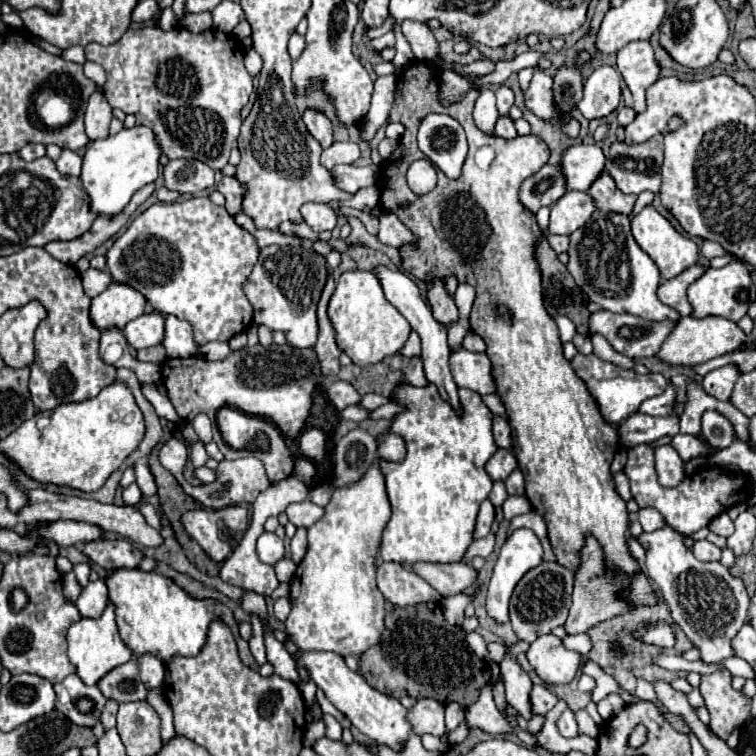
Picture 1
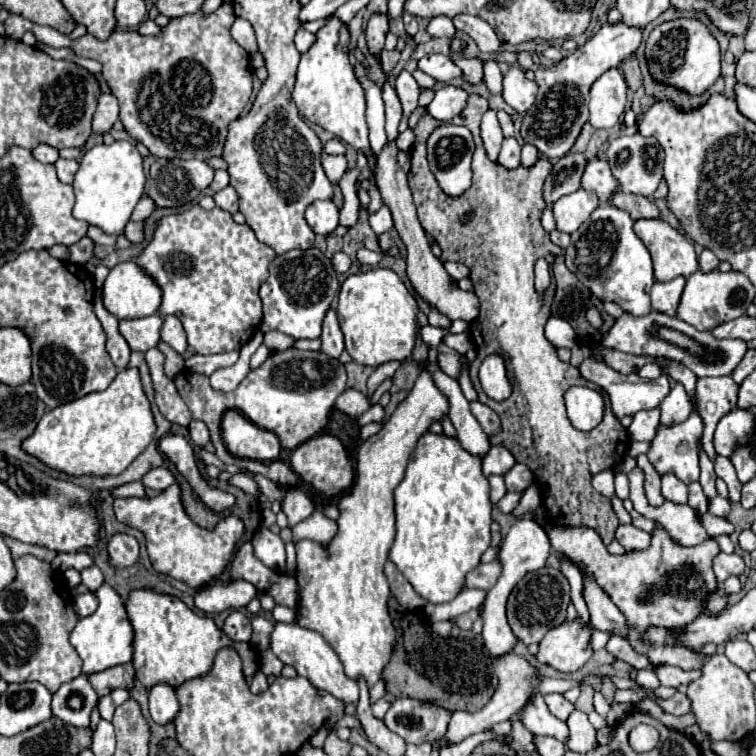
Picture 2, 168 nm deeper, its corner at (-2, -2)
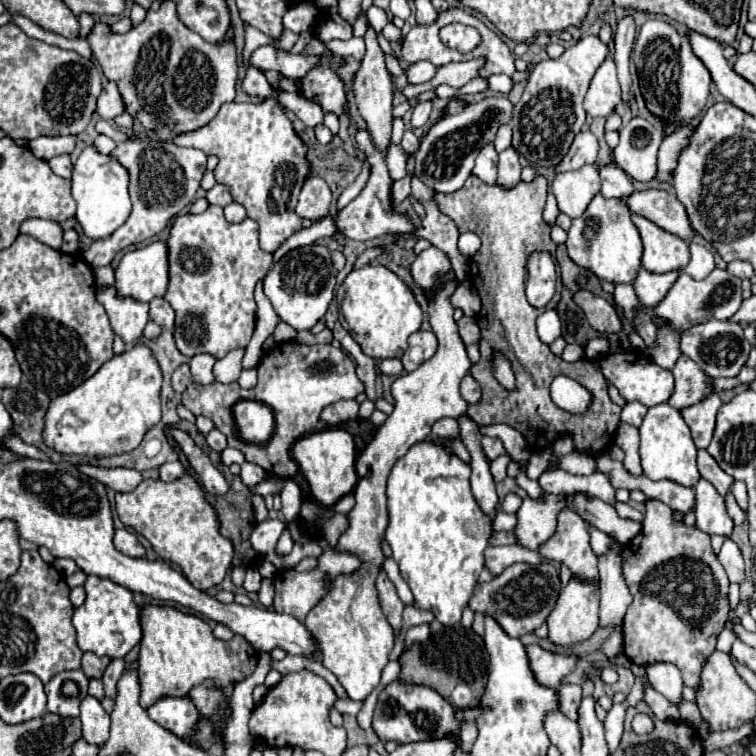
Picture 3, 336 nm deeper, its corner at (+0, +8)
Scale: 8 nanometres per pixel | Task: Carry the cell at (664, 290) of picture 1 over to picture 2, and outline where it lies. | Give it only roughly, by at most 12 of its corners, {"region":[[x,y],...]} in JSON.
{"region":[[684,276],[656,282],[650,294],[652,308],[676,316]]}

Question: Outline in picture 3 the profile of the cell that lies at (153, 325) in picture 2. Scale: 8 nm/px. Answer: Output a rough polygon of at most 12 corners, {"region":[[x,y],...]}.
{"region":[[96,288],[112,330],[126,342],[142,338],[148,304]]}

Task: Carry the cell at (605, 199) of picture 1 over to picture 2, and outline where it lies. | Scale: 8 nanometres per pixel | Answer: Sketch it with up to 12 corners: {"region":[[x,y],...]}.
{"region":[[616,190],[610,204],[632,220],[660,218],[654,200]]}

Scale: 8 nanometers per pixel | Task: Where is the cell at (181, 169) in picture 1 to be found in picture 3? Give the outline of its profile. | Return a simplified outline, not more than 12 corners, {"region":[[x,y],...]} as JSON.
{"region":[[128,140],[110,152],[130,176],[132,212],[82,254],[108,266],[194,200],[202,150]]}

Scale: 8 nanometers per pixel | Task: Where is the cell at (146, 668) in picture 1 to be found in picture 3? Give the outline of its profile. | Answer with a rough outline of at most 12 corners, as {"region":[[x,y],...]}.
{"region":[[190,698],[160,700],[148,716],[178,738],[202,720]]}

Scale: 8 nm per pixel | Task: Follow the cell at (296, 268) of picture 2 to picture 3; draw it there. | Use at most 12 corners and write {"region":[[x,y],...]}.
{"region":[[326,246],[288,252],[264,280],[282,322],[310,330],[336,268]]}

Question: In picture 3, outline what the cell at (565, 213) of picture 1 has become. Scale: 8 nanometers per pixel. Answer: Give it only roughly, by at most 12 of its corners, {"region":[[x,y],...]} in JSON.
{"region":[[596,164],[560,172],[552,194],[560,212],[582,216],[600,192]]}

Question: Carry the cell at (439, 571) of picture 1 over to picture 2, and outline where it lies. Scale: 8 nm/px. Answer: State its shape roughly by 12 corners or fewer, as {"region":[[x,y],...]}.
{"region":[[500,562],[478,564],[466,574],[464,588],[490,590]]}

